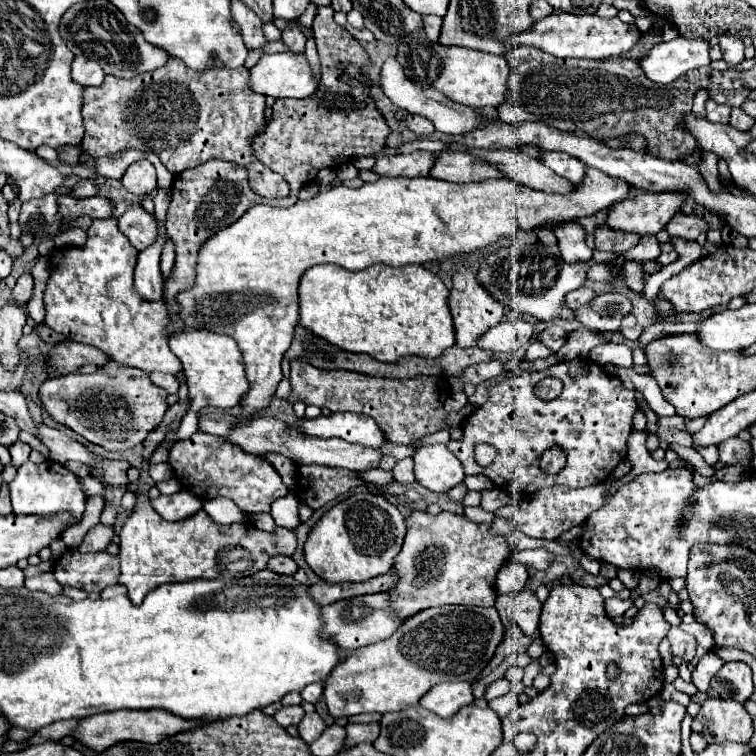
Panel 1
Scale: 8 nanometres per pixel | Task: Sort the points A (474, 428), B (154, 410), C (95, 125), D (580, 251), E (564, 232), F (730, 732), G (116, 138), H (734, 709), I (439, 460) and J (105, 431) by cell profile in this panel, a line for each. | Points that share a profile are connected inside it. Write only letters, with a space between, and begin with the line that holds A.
A
B J
C G
D E
F H
I

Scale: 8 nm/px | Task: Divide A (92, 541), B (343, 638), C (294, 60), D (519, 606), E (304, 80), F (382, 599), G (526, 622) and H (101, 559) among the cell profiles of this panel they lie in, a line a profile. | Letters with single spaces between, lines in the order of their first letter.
A
B F
C E
D G
H

